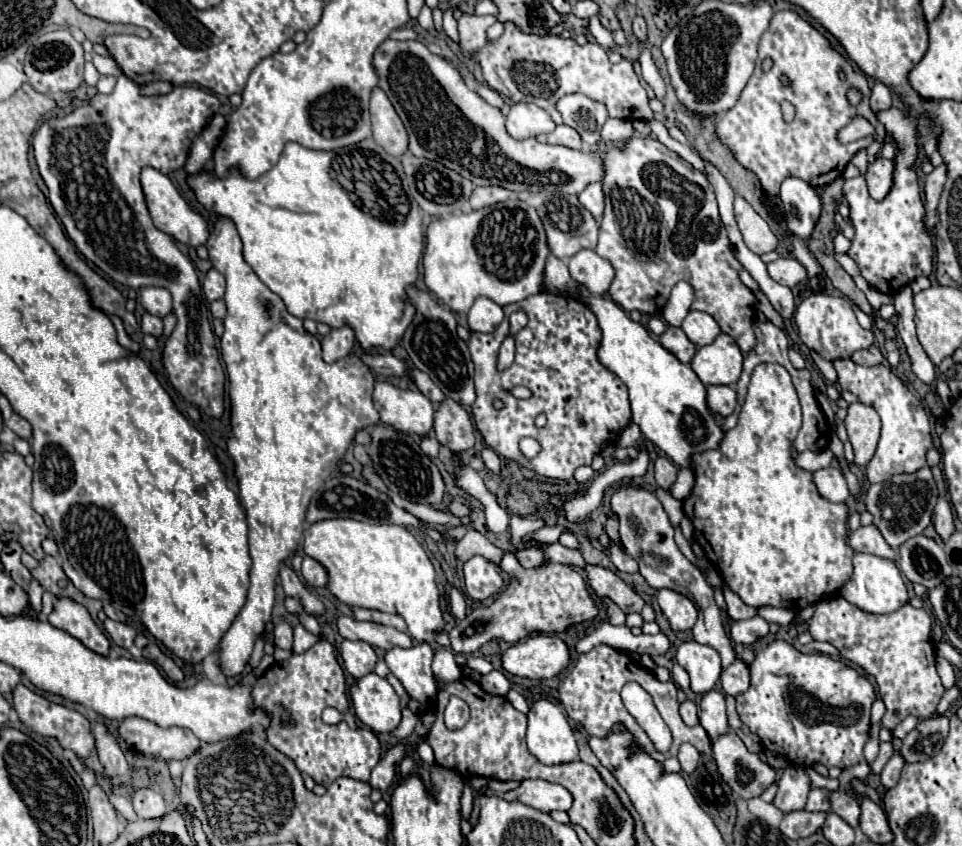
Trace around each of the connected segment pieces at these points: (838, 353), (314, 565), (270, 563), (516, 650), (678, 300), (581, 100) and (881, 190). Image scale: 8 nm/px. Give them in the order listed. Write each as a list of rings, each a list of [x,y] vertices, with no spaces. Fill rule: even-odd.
[[[810,295],[808,299],[804,299],[798,305],[798,309],[794,313],[794,321],[798,325],[800,339],[804,341],[804,345],[814,349],[820,357],[824,357],[828,361],[848,359],[854,351],[868,349],[874,343],[874,333],[870,329],[860,327],[854,311],[852,311],[852,303],[844,297]]]
[[[304,555],[304,559],[302,559],[302,571],[300,573],[302,573],[304,581],[310,587],[324,587],[326,585],[326,579],[328,579],[326,569],[318,561],[314,561],[312,557]]]
[[[218,219],[218,223],[214,225],[214,231],[206,243],[208,247],[208,259],[210,263],[214,265],[214,269],[218,269],[224,277],[226,277],[226,295],[224,295],[224,301],[226,301],[226,307],[228,307],[228,315],[224,319],[224,335],[222,335],[222,341],[220,341],[220,347],[222,347],[222,359],[226,363],[226,371],[228,371],[228,395],[230,395],[230,425],[232,425],[232,437],[228,439],[228,455],[232,457],[234,461],[234,475],[238,479],[238,497],[240,497],[240,503],[242,507],[246,509],[246,519],[248,519],[248,527],[250,527],[250,555],[252,555],[252,571],[250,571],[250,591],[248,591],[248,601],[246,605],[242,607],[242,611],[238,613],[238,617],[234,619],[232,627],[224,633],[224,637],[220,639],[218,643],[218,661],[220,661],[220,669],[226,677],[236,677],[244,671],[250,655],[252,655],[252,649],[254,649],[254,643],[256,639],[264,633],[264,625],[270,621],[270,613],[272,613],[272,607],[274,607],[274,583],[276,583],[276,577],[278,577],[278,571],[280,571],[280,565],[284,565],[296,551],[298,547],[298,541],[302,537],[302,529],[306,525],[304,521],[304,513],[308,509],[308,501],[312,497],[312,493],[316,493],[316,489],[320,489],[320,485],[324,485],[324,479],[328,479],[338,467],[340,467],[340,461],[342,457],[346,455],[348,451],[348,445],[352,443],[354,439],[354,433],[358,429],[364,429],[364,427],[372,427],[380,421],[380,415],[378,411],[374,409],[372,405],[372,387],[374,387],[374,377],[370,373],[370,369],[360,361],[360,357],[356,355],[346,355],[334,363],[326,363],[322,359],[322,347],[320,347],[320,341],[316,335],[310,335],[304,327],[302,327],[302,319],[290,315],[286,311],[286,305],[284,301],[272,293],[260,279],[258,275],[252,271],[252,267],[242,259],[242,241],[238,237],[238,231],[234,227],[234,223],[230,219]]]
[[[536,635],[502,653],[504,671],[528,679],[552,679],[570,665],[570,647],[556,635]]]
[[[680,281],[672,287],[670,291],[670,297],[668,297],[668,303],[662,311],[662,317],[668,325],[672,327],[680,327],[682,319],[688,315],[690,311],[690,305],[694,301],[694,291],[692,287],[686,283],[686,281]]]
[[[570,93],[556,103],[556,109],[560,111],[564,123],[580,133],[586,145],[600,141],[602,125],[608,119],[608,111],[602,103],[592,101],[582,93]]]
[[[876,157],[872,163],[868,163],[868,171],[866,171],[866,181],[868,181],[868,191],[876,201],[882,201],[890,187],[892,187],[892,171],[894,171],[894,163],[890,159],[884,157]]]

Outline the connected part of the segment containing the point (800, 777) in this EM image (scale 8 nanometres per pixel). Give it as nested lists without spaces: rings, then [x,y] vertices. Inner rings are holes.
[[[790,765],[784,769],[778,781],[778,793],[776,793],[774,805],[782,813],[804,809],[808,793],[810,793],[810,777],[806,773],[806,767]]]

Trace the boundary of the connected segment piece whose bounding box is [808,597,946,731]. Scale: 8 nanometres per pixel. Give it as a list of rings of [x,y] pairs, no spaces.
[[[844,597],[816,603],[814,615],[808,621],[808,631],[816,641],[836,645],[842,657],[854,661],[874,677],[880,699],[886,703],[882,725],[890,731],[908,715],[916,715],[918,719],[930,717],[946,691],[934,667],[936,651],[930,639],[930,629],[930,615],[924,609],[914,609],[910,603],[888,615],[872,615],[860,611]]]

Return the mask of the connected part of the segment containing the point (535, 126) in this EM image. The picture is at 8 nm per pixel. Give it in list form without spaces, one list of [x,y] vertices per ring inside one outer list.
[[[514,103],[506,115],[506,131],[514,139],[528,139],[540,133],[554,131],[552,117],[538,105],[532,103]]]

